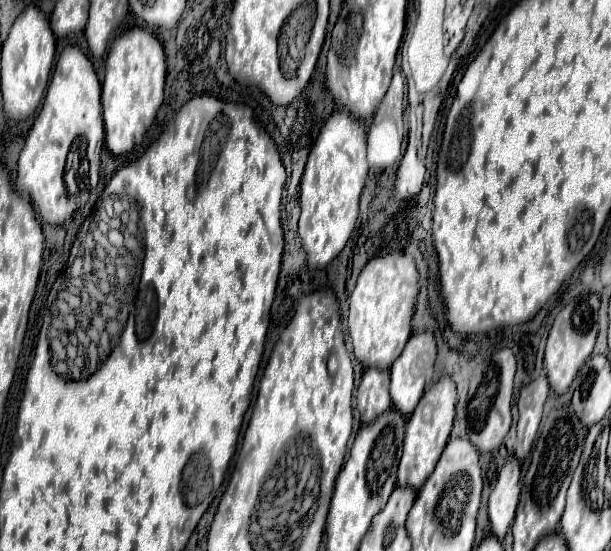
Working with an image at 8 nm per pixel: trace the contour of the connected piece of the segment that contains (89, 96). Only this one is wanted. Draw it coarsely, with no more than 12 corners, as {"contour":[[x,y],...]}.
{"contour":[[66,46],[18,158],[16,190],[42,222],[80,210],[64,184],[78,138],[100,158],[100,80]]}

